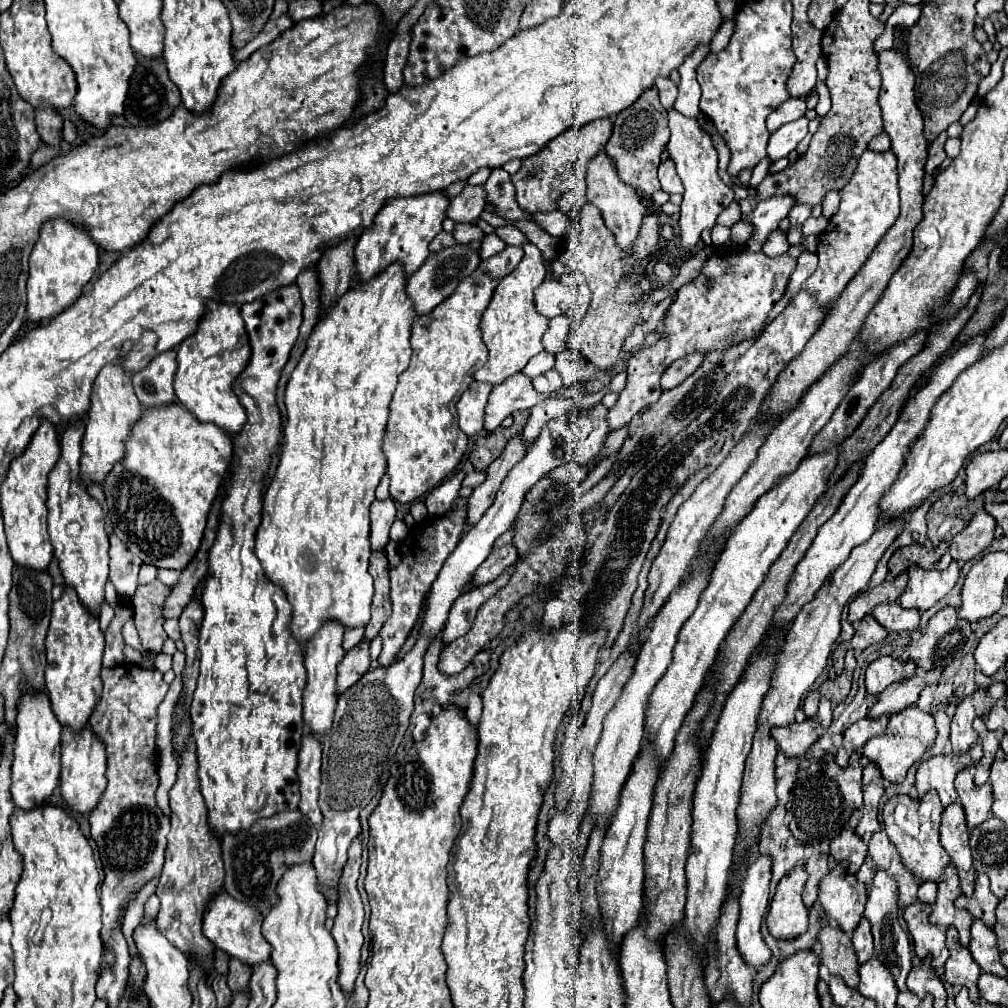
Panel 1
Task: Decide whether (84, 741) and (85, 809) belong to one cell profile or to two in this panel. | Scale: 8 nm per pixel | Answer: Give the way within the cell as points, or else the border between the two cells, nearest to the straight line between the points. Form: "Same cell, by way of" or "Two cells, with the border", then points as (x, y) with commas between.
Same cell, by way of (86, 775)

